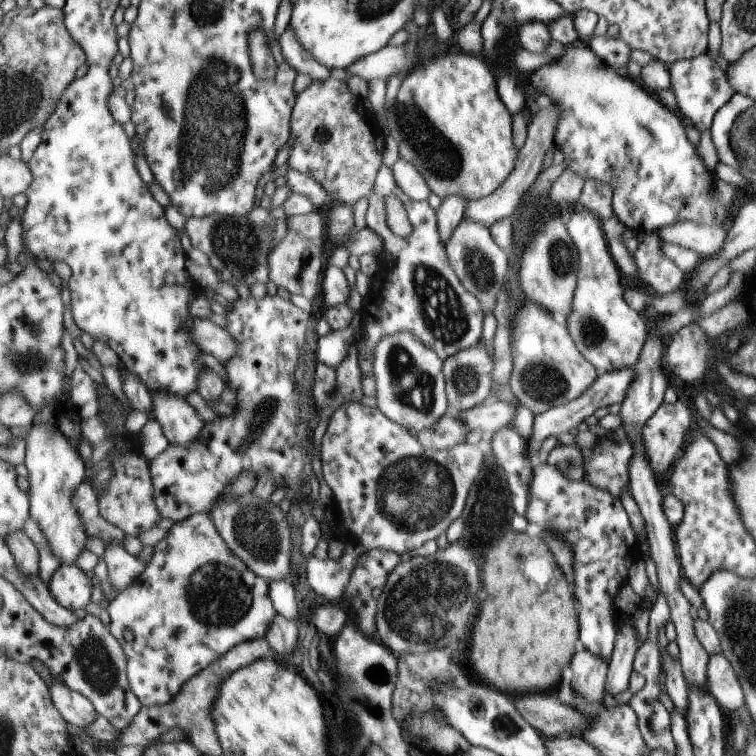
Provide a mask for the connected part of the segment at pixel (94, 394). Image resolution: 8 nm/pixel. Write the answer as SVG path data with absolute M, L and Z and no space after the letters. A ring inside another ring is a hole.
M77 365L69 381L69 396L74 406L79 406L79 410L82 410L79 416L85 420L97 416L101 411L101 404L99 404L99 386L93 377L89 376L81 365Z

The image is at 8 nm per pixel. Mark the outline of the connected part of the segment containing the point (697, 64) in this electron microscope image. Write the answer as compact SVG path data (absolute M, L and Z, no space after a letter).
M700 54L697 58L674 62L669 68L672 90L680 112L693 122L700 133L709 131L715 111L723 106L734 93L733 88L725 80L725 73L709 58L708 54Z

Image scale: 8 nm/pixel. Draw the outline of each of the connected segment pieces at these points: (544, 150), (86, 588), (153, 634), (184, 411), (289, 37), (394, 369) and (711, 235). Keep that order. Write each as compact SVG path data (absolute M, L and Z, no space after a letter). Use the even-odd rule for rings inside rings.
M551 102L547 108L539 110L531 124L528 125L527 140L525 146L519 152L518 164L515 166L515 170L512 170L511 176L487 198L469 201L464 218L475 220L475 222L483 222L490 229L495 222L515 215L519 205L522 203L521 198L523 198L523 194L527 192L527 188L531 188L535 178L541 174L541 168L544 166L544 160L548 152L556 145L555 130L557 130L559 114L561 114L561 110L559 110L559 106L555 102Z
M60 565L48 585L51 594L61 606L69 610L87 610L92 608L94 577L79 568L79 566Z
M211 513L195 514L186 521L175 523L169 536L155 547L147 570L107 606L110 630L130 659L128 678L131 688L145 708L169 705L187 682L235 646L265 638L278 617L270 595L270 582L231 550L211 517ZM125 630L132 632L132 641L123 639Z
M167 392L152 397L153 416L161 423L170 443L187 446L201 438L205 421L190 402Z
M290 23L280 36L280 46L287 64L295 66L299 74L307 74L313 81L329 80L331 70L321 62L317 62L317 58L301 44L301 40L297 40Z
M399 332L385 336L377 343L373 375L378 386L376 400L378 408L395 423L408 430L427 430L442 426L444 416L450 412L443 374L444 360L437 352L423 344L413 332Z
M685 221L662 228L659 234L667 244L684 246L707 258L711 254L717 254L726 233L721 225L703 226L697 222Z

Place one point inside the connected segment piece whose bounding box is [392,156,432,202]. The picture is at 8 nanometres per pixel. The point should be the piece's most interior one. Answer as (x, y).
(409, 177)

